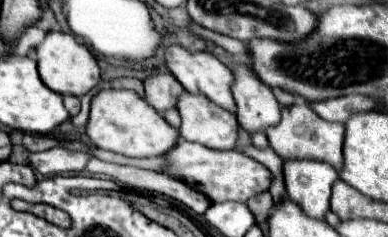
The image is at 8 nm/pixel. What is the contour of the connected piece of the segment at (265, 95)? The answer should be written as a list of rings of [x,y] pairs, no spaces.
[[[237,64],[233,96],[237,102],[239,126],[249,134],[265,132],[269,126],[277,126],[281,120],[281,106],[275,100],[273,92],[267,86],[261,86],[249,70],[243,70],[245,64]]]

